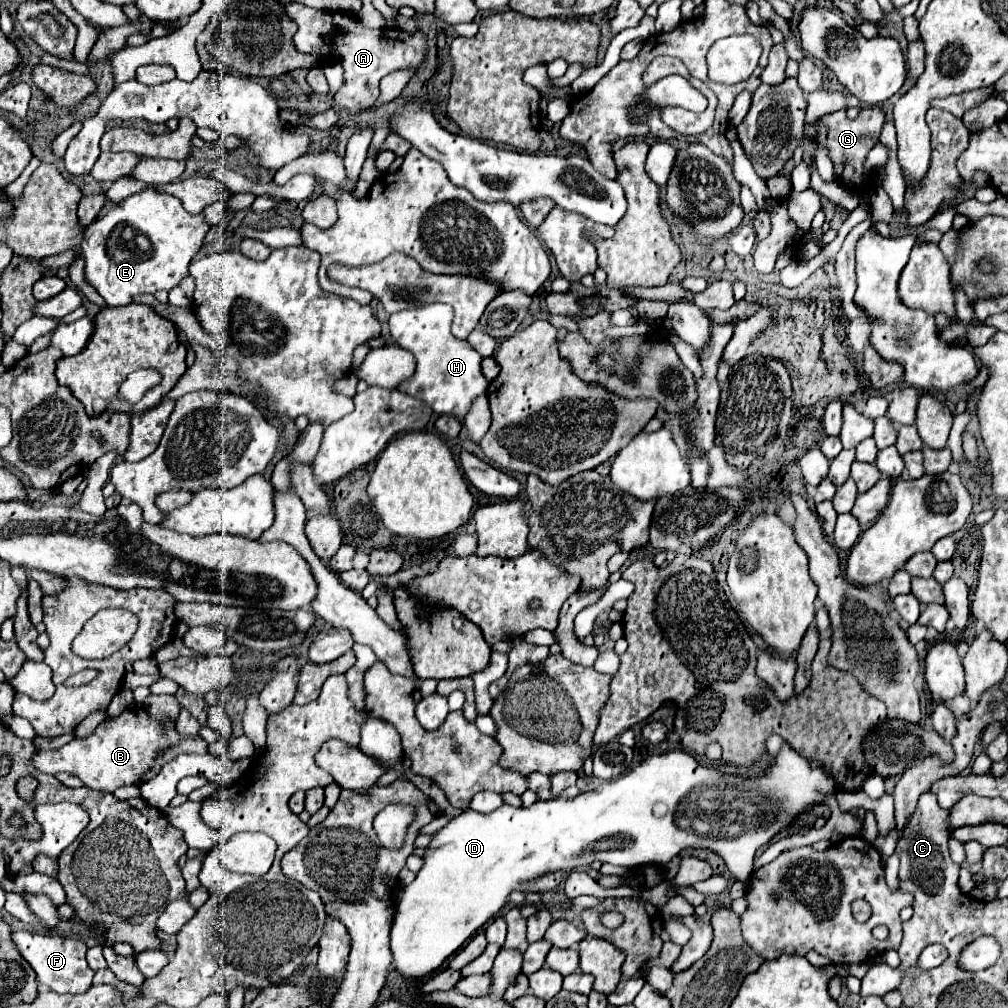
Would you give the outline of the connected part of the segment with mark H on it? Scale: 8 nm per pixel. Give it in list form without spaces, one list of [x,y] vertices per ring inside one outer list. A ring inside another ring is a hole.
[[[430,303],[420,309],[392,313],[390,335],[396,345],[416,357],[416,375],[400,383],[398,391],[422,399],[436,415],[452,415],[462,419],[470,411],[472,401],[486,393],[488,381],[482,375],[482,355],[476,353],[466,339],[456,339],[452,335],[452,315],[452,307],[444,303]]]

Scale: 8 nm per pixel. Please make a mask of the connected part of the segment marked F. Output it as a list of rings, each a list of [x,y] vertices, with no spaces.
[[[14,931],[12,941],[20,951],[20,955],[36,971],[36,979],[40,985],[46,985],[56,993],[84,993],[90,989],[94,971],[88,967],[88,961],[86,961],[88,947],[82,941],[64,939],[58,935],[38,935],[30,931]]]

